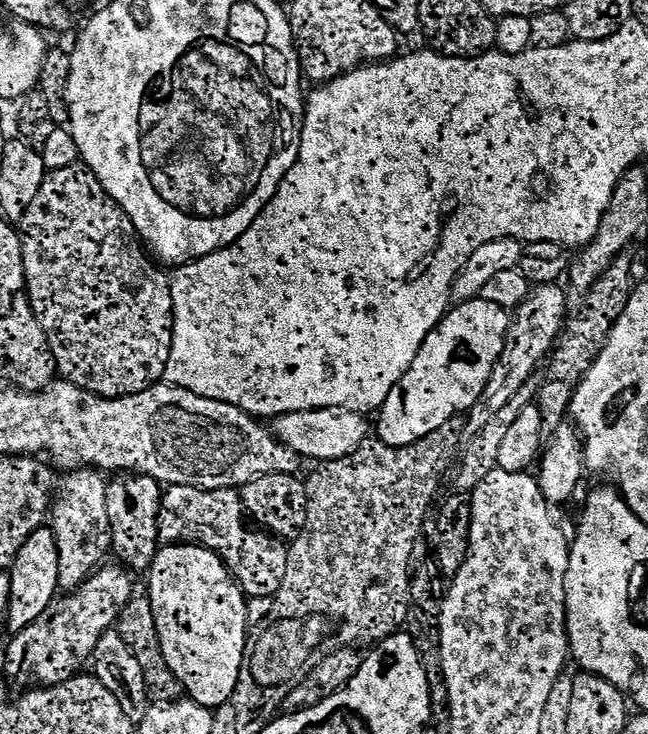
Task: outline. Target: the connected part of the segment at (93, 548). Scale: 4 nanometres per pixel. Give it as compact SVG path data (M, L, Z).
M89 468L67 473L63 479L51 506L50 527L59 550L59 589L70 594L94 574L106 556L109 557L113 532L108 516L105 477Z

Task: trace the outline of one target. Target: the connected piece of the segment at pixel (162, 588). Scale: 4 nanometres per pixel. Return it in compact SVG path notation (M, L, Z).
M181 543L161 547L146 578L148 578L146 596L152 601L157 634L166 664L176 675L177 682L184 688L187 699L211 710L220 708L242 682L240 673L242 662L250 644L249 601L240 585L232 579L232 574L223 560L209 548Z

